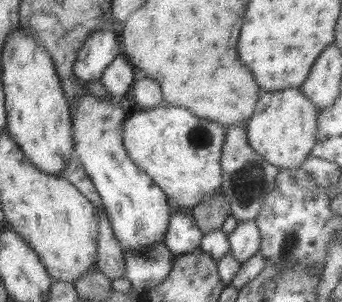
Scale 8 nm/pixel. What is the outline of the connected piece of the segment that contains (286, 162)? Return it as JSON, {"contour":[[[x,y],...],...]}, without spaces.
{"contour":[[[299,87],[264,91],[255,103],[253,116],[246,122],[248,143],[279,170],[297,168],[309,157],[315,145],[318,113],[313,101]]]}

